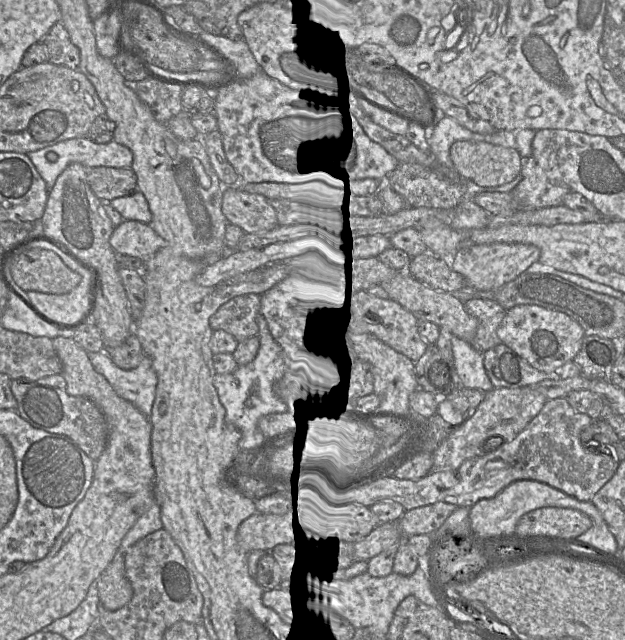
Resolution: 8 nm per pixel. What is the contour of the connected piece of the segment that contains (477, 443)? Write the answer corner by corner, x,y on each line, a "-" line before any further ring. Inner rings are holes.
530,386
518,388
494,387
492,390
486,392
484,399
479,404
474,414
462,424
455,427
434,450
433,470
455,470
459,468
464,461
490,452
487,447
487,439
493,435
502,436
505,442
511,441
541,411
546,402
547,398
540,392
532,389

